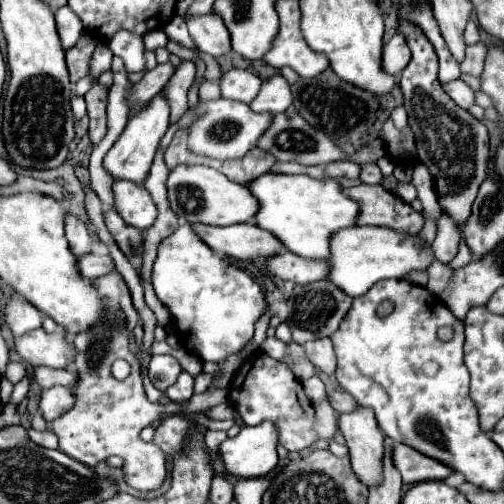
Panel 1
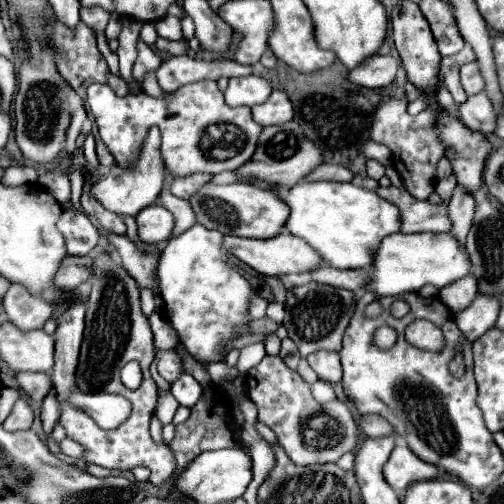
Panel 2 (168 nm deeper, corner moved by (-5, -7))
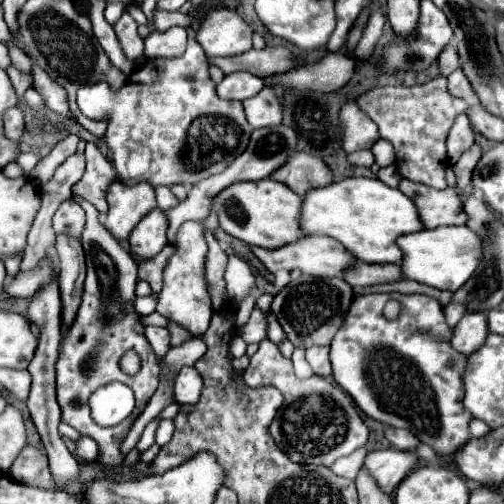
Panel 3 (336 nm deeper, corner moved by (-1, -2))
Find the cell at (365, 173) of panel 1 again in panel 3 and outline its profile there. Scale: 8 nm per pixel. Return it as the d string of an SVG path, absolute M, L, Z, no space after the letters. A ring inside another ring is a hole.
M362 149L362 151L356 151L356 153L350 153L348 155L348 161L352 165L364 165L364 167L372 167L374 165L374 155L370 149Z

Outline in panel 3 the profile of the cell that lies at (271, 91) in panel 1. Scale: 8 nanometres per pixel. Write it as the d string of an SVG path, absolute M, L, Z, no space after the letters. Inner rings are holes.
M264 87L256 97L244 101L246 119L254 129L274 127L282 123L282 103L274 91L274 87Z

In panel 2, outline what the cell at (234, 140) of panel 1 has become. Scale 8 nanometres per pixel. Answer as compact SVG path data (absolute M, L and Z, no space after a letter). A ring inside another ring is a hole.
M214 80L186 84L164 98L154 98L146 92L120 98L108 84L90 84L86 96L100 136L116 164L122 168L130 168L138 160L148 130L158 126L162 132L160 154L170 178L190 176L196 172L218 174L224 170L236 170L252 158L256 140L262 132L262 126L252 120L248 106L230 108L224 102L224 94L218 90Z

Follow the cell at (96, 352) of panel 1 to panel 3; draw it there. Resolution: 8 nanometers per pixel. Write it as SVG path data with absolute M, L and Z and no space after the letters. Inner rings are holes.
M74 197L74 199L86 211L86 231L82 233L82 247L86 253L88 275L86 275L86 283L84 283L82 305L78 309L78 315L72 323L72 327L68 329L68 333L62 341L60 357L56 363L58 403L62 409L62 421L68 423L70 427L74 427L80 435L92 437L98 443L100 453L96 457L96 463L100 463L102 467L124 467L126 457L122 455L120 447L122 447L124 437L128 435L132 423L142 413L148 399L152 397L152 393L158 387L160 365L158 365L158 359L156 359L152 347L144 339L142 317L134 309L134 301L136 301L134 287L136 287L136 269L138 267L136 267L132 255L128 255L128 251L122 249L122 245L116 243L116 239L112 239L112 235L108 235L108 229L98 221L98 211L94 205L90 205L88 201L80 199L80 197ZM128 349L134 349L142 359L142 369L136 377L124 375L118 367L120 357ZM110 381L120 381L120 383L128 385L136 395L136 407L120 425L98 427L90 417L88 397L98 387L102 387Z

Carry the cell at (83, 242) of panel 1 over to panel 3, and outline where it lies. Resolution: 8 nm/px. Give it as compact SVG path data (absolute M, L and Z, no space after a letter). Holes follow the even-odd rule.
M64 201L58 211L54 213L54 231L56 235L70 235L70 237L80 237L84 231L86 215L84 209L74 203L74 201Z

